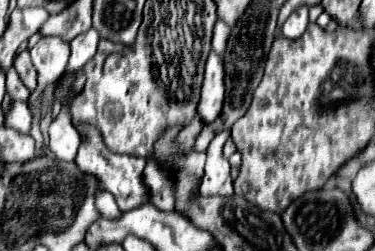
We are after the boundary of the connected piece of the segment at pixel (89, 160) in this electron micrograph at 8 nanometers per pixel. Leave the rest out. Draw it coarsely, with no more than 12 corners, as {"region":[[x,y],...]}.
{"region":[[84,126],[76,164],[114,194],[118,208],[150,202],[146,160],[110,152]]}

